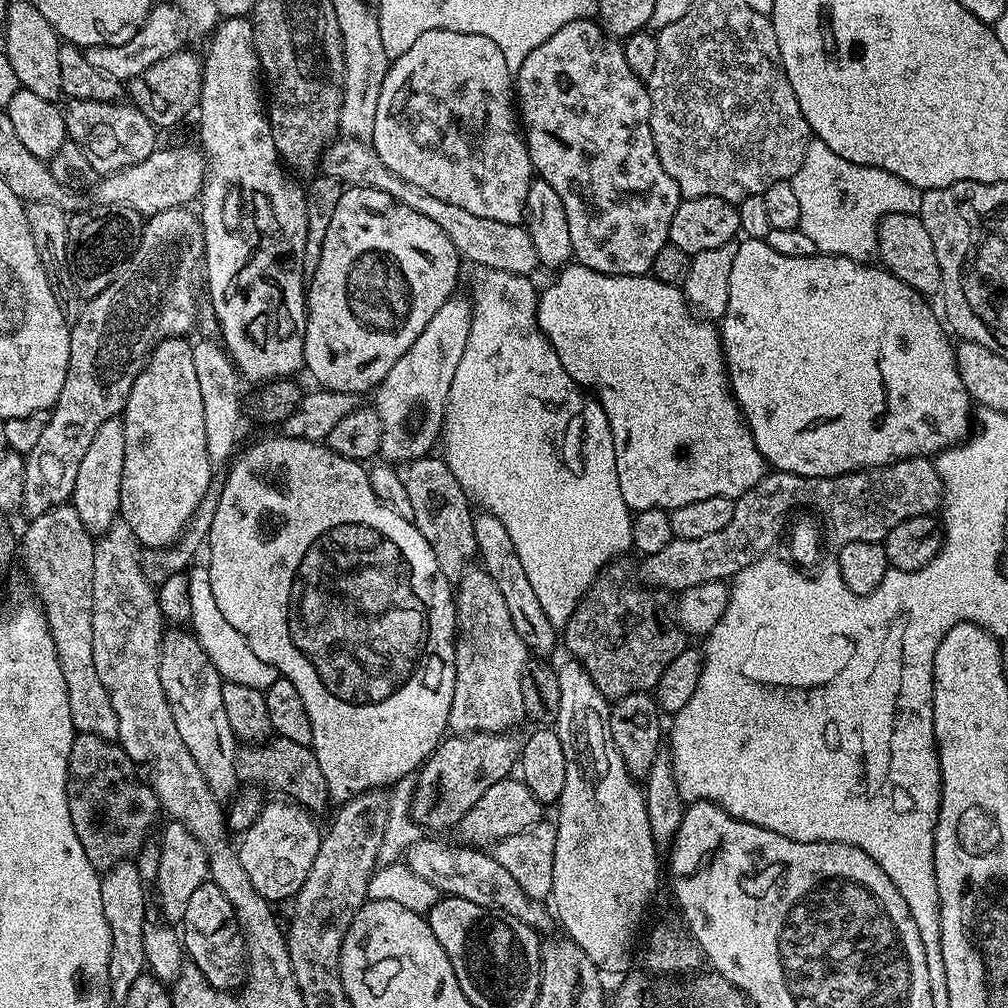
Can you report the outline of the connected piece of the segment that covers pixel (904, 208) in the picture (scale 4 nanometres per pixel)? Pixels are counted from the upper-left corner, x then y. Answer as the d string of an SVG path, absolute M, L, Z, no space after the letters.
M811 139L806 158L790 183L798 198L800 229L816 244L816 251L830 256L845 256L861 262L877 255L878 226L890 214L917 215L922 206L921 189L902 182L894 174L874 166L862 166L838 158L826 142Z

